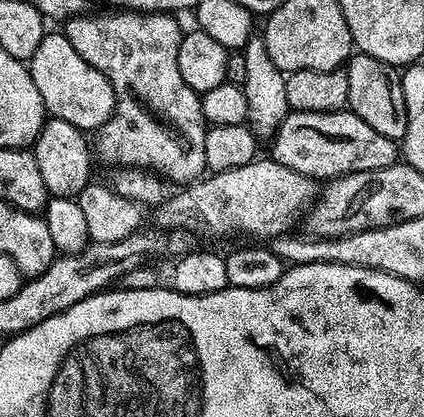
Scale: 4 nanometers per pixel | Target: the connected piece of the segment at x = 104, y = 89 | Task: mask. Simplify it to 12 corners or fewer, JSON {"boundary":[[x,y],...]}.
{"boundary":[[44,34],[29,70],[43,110],[95,133],[115,112],[105,73],[66,34]]}

